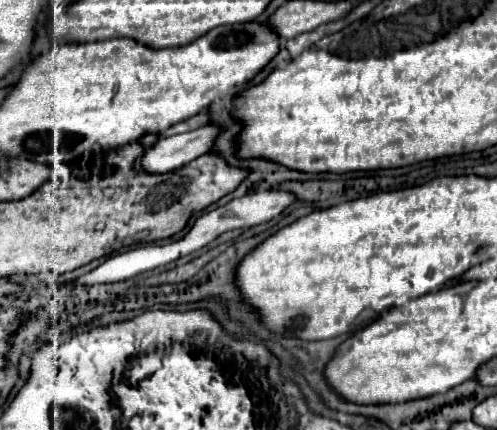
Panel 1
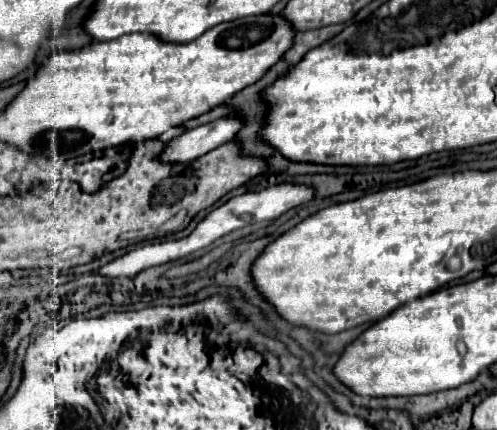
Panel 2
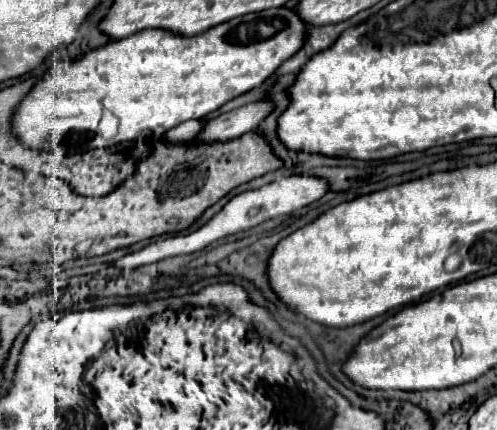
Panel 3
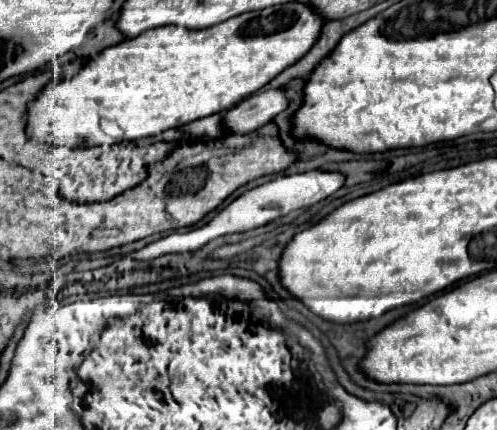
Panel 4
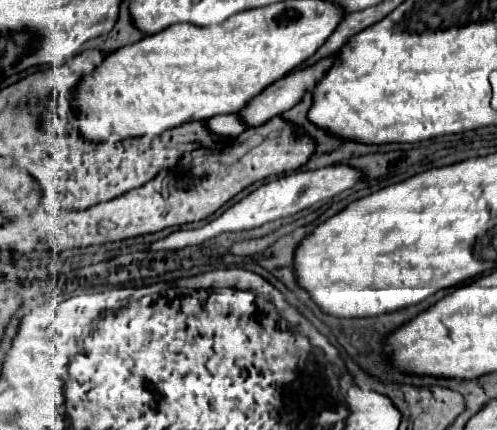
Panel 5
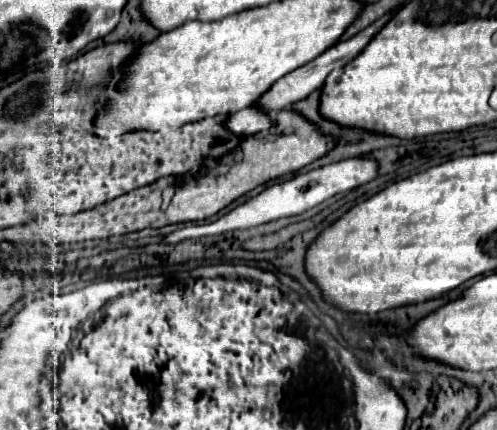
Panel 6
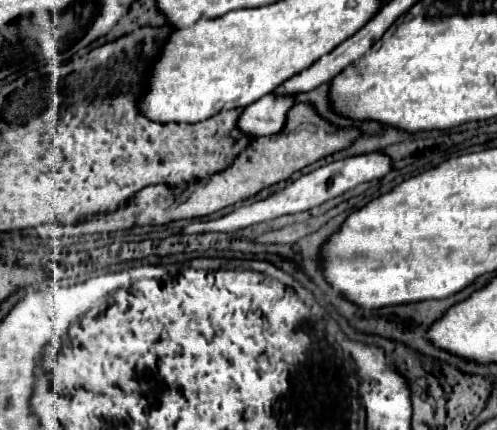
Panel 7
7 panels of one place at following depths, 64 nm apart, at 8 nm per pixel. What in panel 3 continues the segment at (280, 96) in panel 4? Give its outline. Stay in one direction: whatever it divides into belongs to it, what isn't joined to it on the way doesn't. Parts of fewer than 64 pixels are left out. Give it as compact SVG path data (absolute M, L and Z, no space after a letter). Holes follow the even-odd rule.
M256 100L250 102L238 110L230 110L226 114L220 114L218 118L210 120L200 132L198 140L202 142L226 142L232 138L238 138L246 132L252 132L258 128L258 124L274 112L272 100Z

